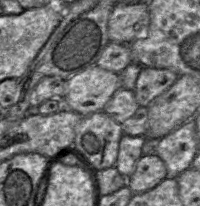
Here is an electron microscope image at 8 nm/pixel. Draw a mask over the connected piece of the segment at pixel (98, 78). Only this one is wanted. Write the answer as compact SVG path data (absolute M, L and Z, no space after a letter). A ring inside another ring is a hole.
M94 65L66 81L63 106L81 117L86 117L103 111L120 88L122 84L119 74Z

